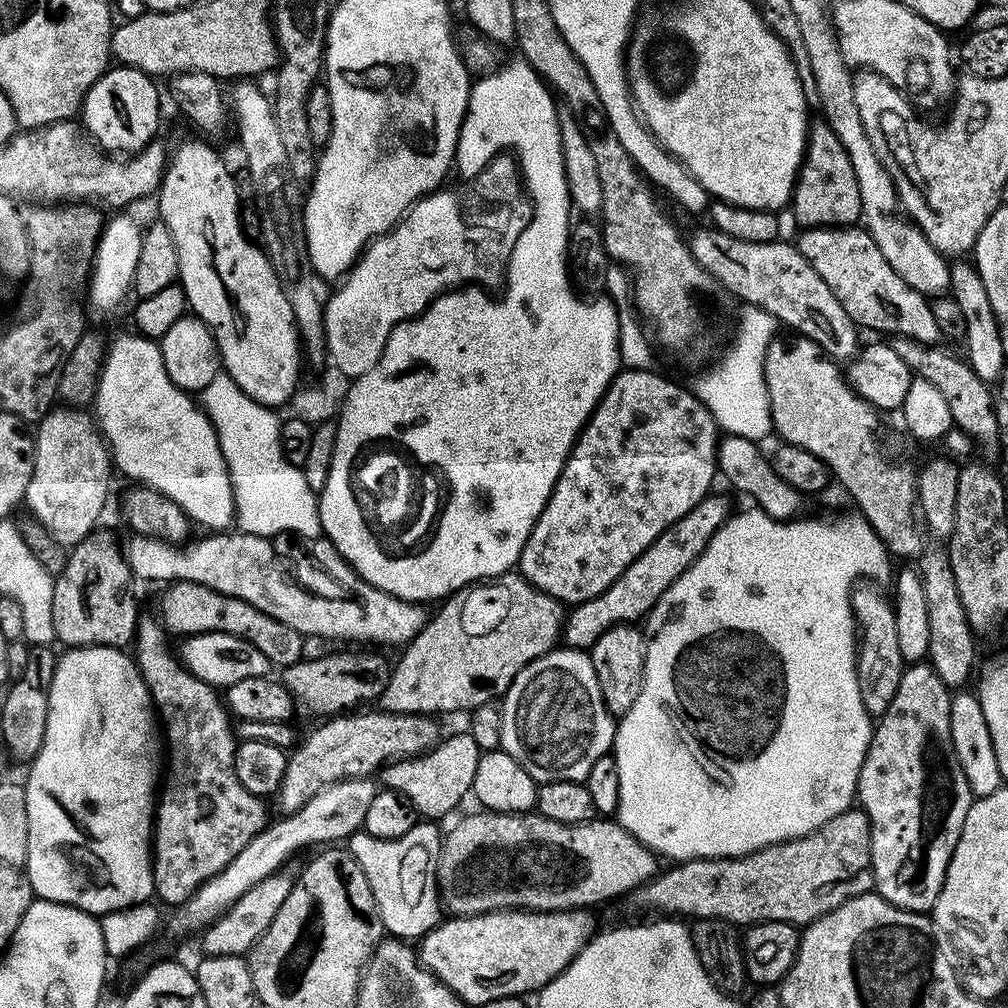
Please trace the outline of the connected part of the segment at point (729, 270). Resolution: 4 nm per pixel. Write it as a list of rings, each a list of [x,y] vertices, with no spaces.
[[[715,226],[700,228],[687,237],[688,249],[702,267],[737,301],[766,310],[785,329],[812,340],[825,356],[847,362],[861,347],[858,326],[834,298],[834,290],[818,278],[818,270],[806,262],[795,243],[783,244],[780,238],[770,241],[746,241],[721,232]]]

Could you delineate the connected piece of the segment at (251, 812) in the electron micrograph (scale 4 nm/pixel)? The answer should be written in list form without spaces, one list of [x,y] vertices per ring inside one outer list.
[[[141,619],[136,626],[134,659],[140,676],[152,695],[154,711],[162,725],[166,741],[166,775],[158,792],[154,813],[154,859],[152,877],[154,892],[171,906],[185,904],[201,886],[214,878],[227,864],[270,823],[268,808],[263,799],[246,790],[234,774],[234,758],[238,743],[233,735],[233,721],[221,693],[211,684],[194,678],[183,667],[177,653],[168,649],[169,633],[155,619]]]

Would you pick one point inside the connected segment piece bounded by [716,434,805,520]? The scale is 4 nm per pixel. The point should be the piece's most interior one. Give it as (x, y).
(739, 459)

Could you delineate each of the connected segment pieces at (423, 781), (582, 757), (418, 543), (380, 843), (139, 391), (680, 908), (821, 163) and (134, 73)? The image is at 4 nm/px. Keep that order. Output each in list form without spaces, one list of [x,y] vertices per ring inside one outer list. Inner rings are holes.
[[[460,730],[457,736],[445,735],[435,748],[421,756],[409,756],[406,760],[394,760],[384,765],[382,777],[385,789],[401,792],[414,805],[417,813],[424,818],[444,816],[452,812],[472,790],[474,774],[478,774],[478,762],[481,758],[478,742],[467,731]]]
[[[560,646],[527,664],[504,693],[500,713],[502,714],[500,748],[506,754],[510,754],[510,758],[517,760],[526,770],[526,774],[530,774],[530,778],[540,784],[548,784],[551,780],[587,781],[594,762],[609,755],[616,743],[617,721],[604,704],[594,662],[591,655],[584,650]]]
[[[368,436],[368,442],[364,448],[356,448],[358,456],[350,459],[358,460],[358,464],[364,460],[364,456],[370,452],[372,446],[384,446],[384,456],[392,456],[402,462],[402,466],[408,472],[410,490],[408,490],[408,504],[404,514],[396,522],[382,522],[380,516],[364,516],[366,524],[362,524],[362,530],[368,528],[372,544],[376,544],[376,552],[384,556],[384,560],[420,560],[424,552],[432,552],[432,544],[436,544],[436,536],[440,536],[440,528],[444,528],[444,516],[448,516],[448,508],[452,508],[452,500],[456,500],[456,484],[452,484],[452,476],[448,476],[448,468],[444,464],[436,464],[436,460],[424,460],[408,440],[400,440],[400,436]]]
[[[417,822],[410,834],[402,834],[397,840],[375,840],[370,833],[361,830],[346,841],[346,851],[362,866],[362,874],[366,874],[366,882],[370,882],[385,933],[408,942],[423,938],[442,920],[436,875],[442,832],[432,824],[435,823]]]
[[[131,335],[120,336],[113,344],[107,345],[94,401],[94,419],[111,452],[115,471],[129,476],[137,485],[153,488],[168,500],[173,500],[188,515],[189,521],[196,523],[197,520],[204,530],[231,529],[236,519],[234,490],[210,418],[199,403],[179,388],[170,374],[166,374],[159,343],[147,336]]]
[[[853,806],[798,840],[771,844],[749,856],[686,860],[673,863],[670,867],[629,892],[626,903],[640,912],[661,912],[664,918],[692,916],[696,920],[725,920],[737,926],[751,926],[762,920],[773,920],[807,926],[869,887],[873,879],[872,827],[863,808]]]
[[[813,123],[809,127],[808,143],[804,149],[804,163],[800,166],[796,188],[792,191],[791,208],[793,218],[804,230],[842,228],[855,225],[861,219],[862,199],[858,179],[854,176],[854,166],[851,165],[850,155],[838,140],[838,135],[828,123]]]
[[[123,66],[109,67],[104,75],[90,86],[82,105],[82,128],[85,133],[105,153],[108,154],[135,154],[157,139],[156,131],[160,128],[160,92],[156,89],[157,81],[137,68]]]

